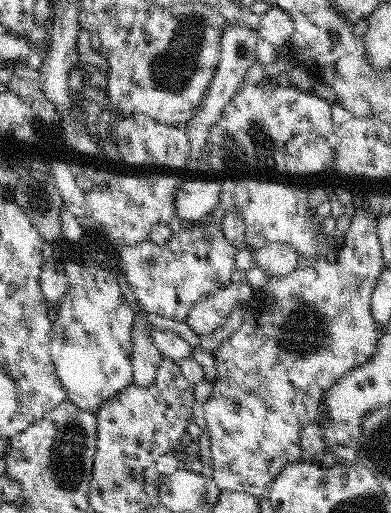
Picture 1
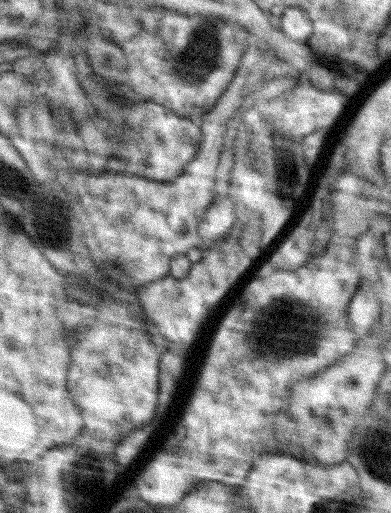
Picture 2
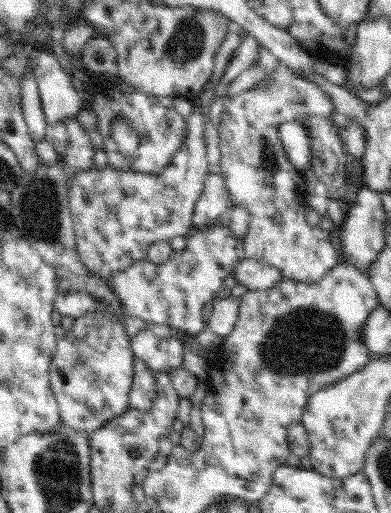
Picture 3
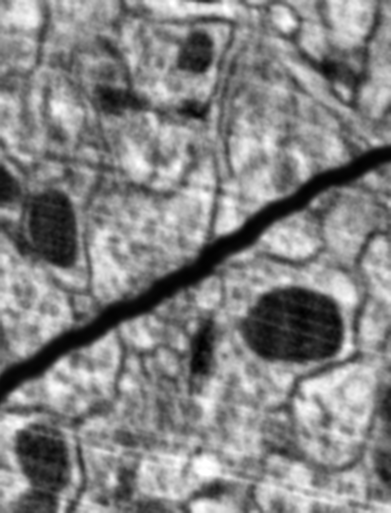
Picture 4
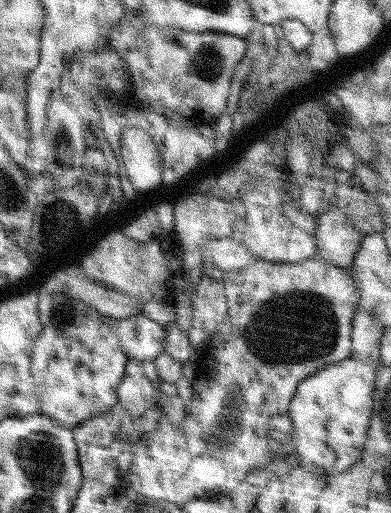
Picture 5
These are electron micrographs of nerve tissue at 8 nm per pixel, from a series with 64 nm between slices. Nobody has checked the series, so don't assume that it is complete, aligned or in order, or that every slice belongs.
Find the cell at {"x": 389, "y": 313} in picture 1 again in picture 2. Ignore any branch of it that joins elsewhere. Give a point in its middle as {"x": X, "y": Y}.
{"x": 365, "y": 312}

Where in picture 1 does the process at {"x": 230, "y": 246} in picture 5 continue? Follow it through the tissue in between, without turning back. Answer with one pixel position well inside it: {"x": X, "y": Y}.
{"x": 276, "y": 258}

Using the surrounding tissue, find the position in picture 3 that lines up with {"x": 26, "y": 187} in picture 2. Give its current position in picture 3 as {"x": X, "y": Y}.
{"x": 16, "y": 181}

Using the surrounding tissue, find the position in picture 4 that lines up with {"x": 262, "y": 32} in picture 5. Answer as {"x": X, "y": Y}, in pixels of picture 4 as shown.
{"x": 248, "y": 14}

